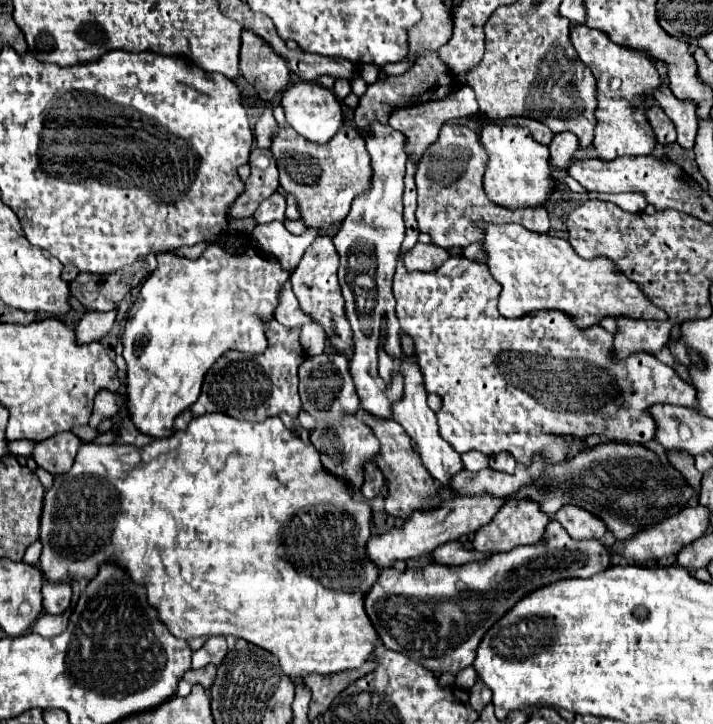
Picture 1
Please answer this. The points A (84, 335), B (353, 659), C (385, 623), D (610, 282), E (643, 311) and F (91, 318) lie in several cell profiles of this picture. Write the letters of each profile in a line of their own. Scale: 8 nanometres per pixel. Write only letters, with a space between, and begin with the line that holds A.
A F
B
C
D E

